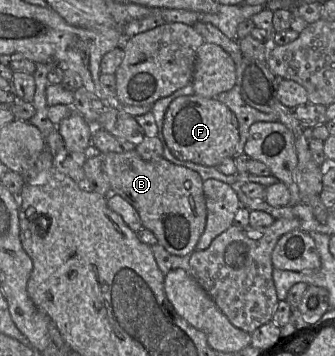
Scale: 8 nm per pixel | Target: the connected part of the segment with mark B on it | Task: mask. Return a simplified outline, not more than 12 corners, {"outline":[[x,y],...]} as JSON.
{"outline":[[135,150],[102,155],[111,193],[171,255],[206,225],[200,175]]}

